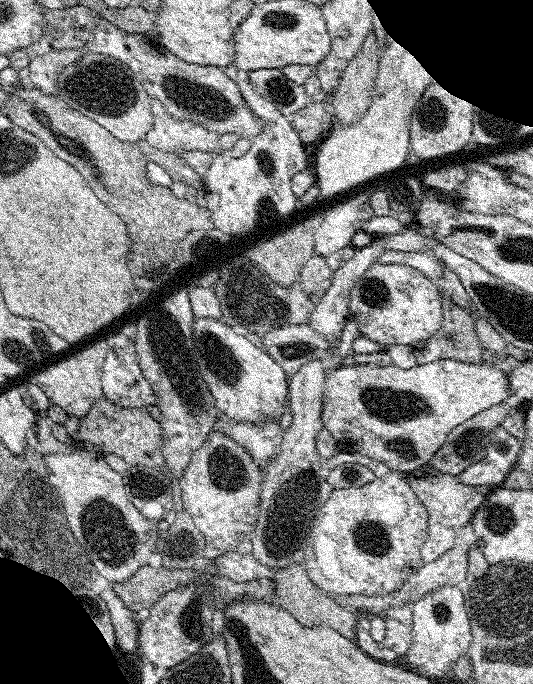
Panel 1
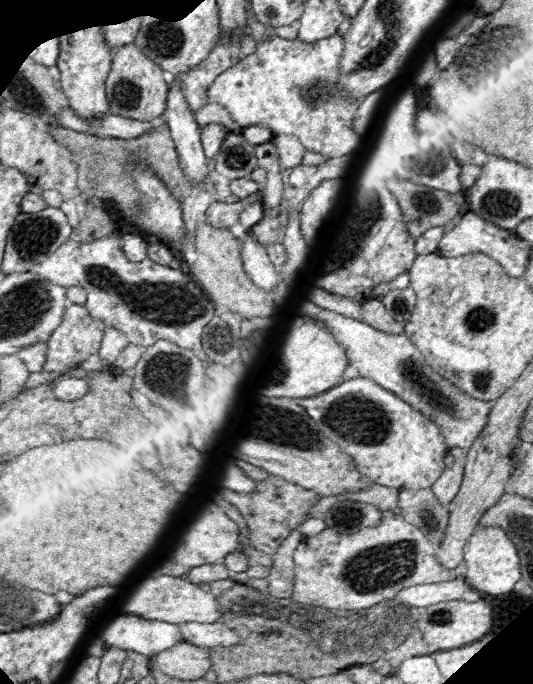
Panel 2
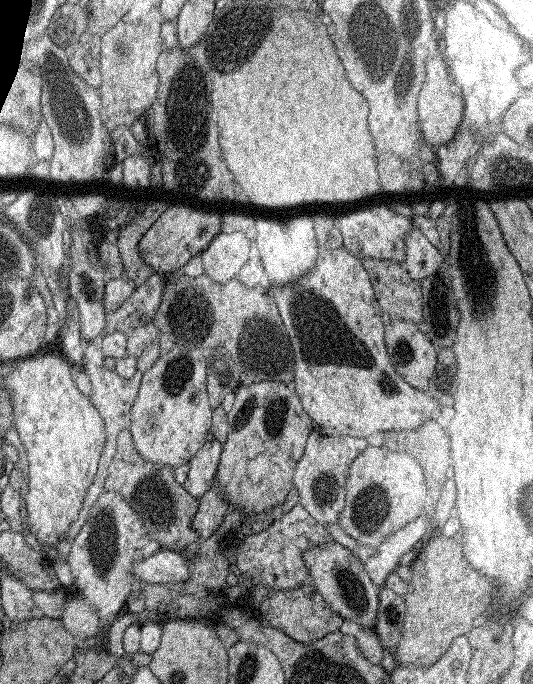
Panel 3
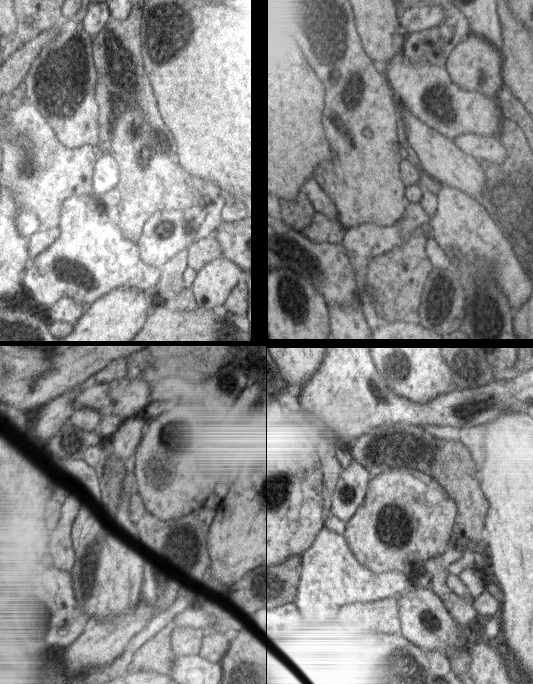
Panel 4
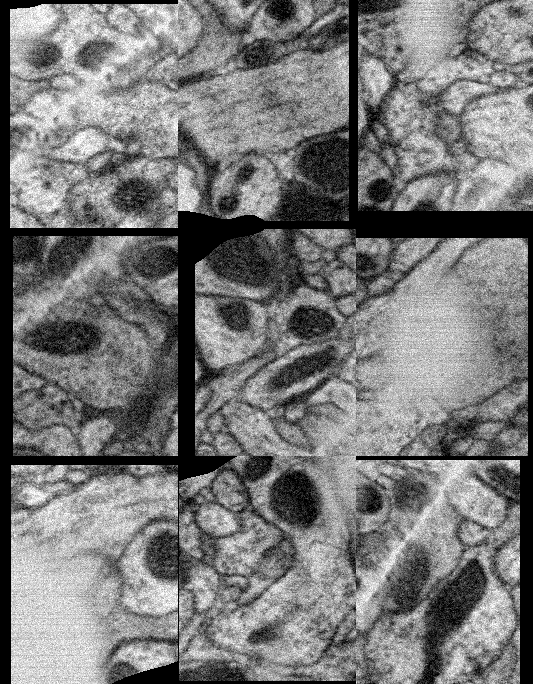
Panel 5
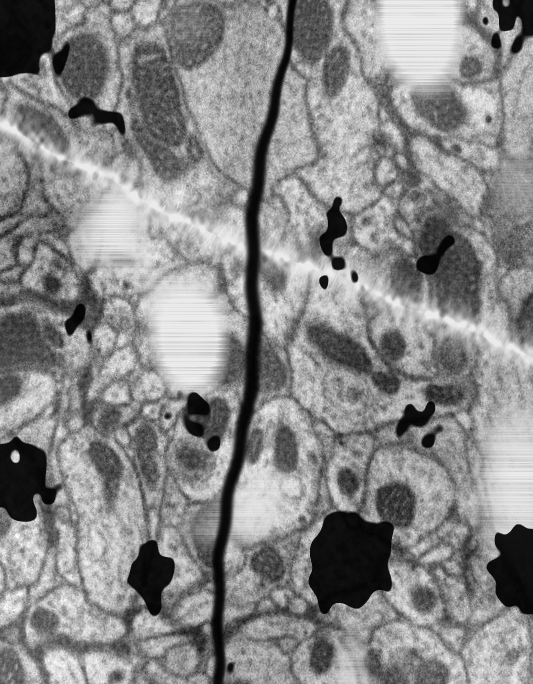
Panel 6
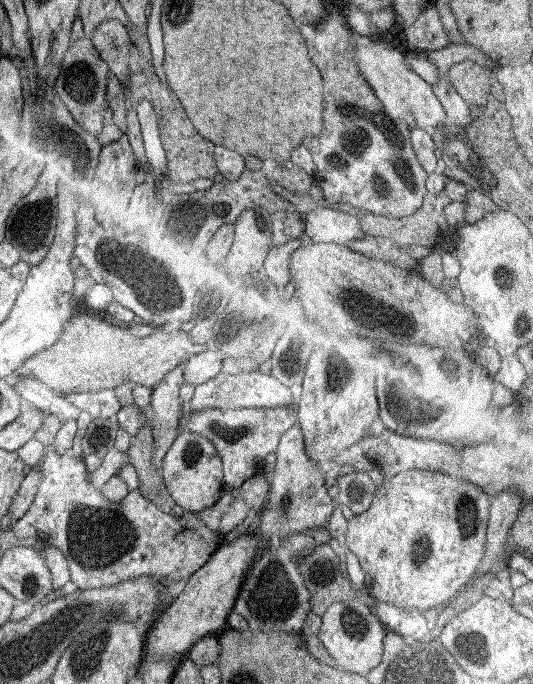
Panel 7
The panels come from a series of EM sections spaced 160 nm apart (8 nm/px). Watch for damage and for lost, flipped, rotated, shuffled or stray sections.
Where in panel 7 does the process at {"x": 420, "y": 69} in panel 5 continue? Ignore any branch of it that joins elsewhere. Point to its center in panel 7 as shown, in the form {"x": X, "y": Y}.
{"x": 254, "y": 493}

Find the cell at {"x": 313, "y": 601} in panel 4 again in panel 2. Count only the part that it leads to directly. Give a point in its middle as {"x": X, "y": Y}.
{"x": 475, "y": 233}

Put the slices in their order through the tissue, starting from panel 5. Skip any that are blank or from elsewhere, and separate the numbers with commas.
5, 3, 6, 4, 1, 2, 7

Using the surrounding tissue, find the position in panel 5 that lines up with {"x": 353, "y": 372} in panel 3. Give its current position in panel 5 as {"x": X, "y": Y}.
{"x": 415, "y": 662}

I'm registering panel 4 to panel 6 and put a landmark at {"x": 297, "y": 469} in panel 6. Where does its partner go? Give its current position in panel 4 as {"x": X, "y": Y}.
{"x": 293, "y": 485}

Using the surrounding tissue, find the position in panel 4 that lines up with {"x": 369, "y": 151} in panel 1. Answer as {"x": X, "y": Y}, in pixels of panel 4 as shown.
{"x": 18, "y": 368}

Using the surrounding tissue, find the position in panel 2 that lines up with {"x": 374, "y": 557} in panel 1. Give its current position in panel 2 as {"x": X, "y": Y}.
{"x": 490, "y": 329}

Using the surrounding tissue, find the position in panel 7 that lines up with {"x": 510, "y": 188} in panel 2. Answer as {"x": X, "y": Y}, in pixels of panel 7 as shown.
{"x": 346, "y": 647}

